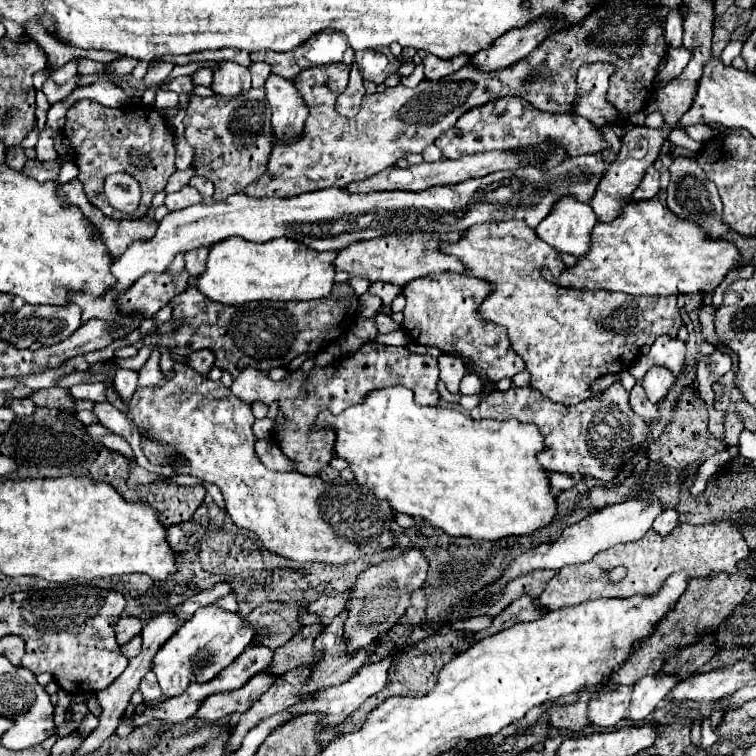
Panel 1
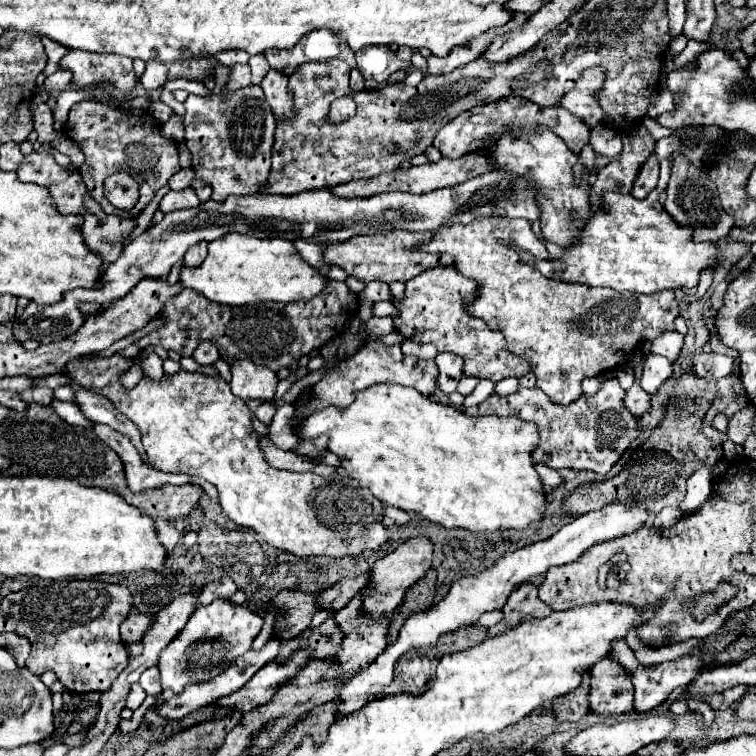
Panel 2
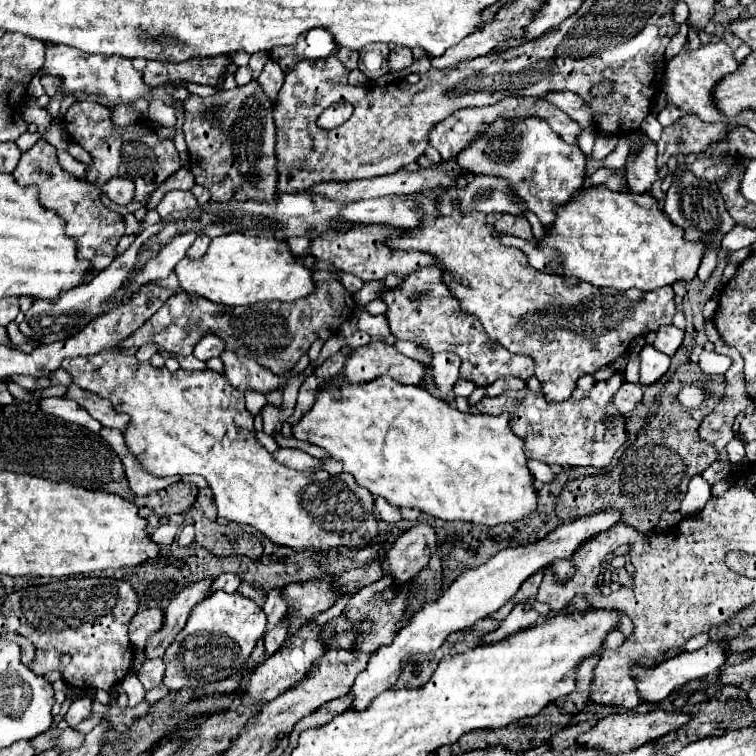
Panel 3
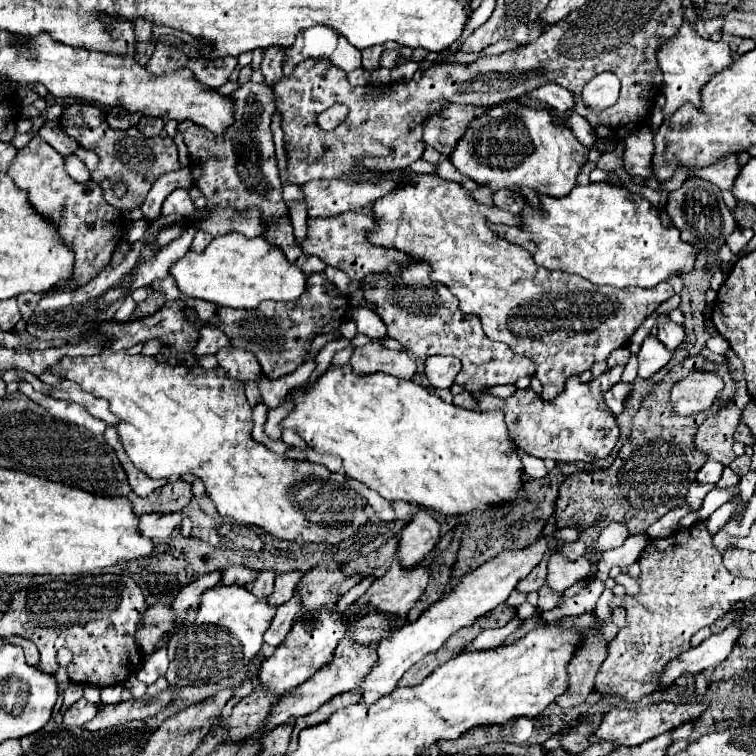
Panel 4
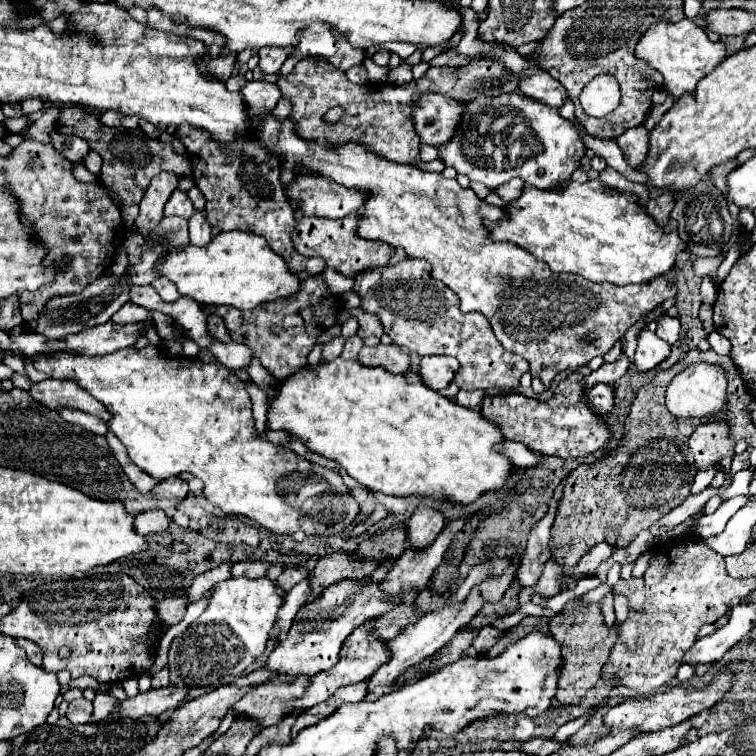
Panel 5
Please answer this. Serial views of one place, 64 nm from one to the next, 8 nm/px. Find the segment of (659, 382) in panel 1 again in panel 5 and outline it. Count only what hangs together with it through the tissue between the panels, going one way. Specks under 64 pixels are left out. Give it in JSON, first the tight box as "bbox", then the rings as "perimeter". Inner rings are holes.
{"bbox":[636,330,670,372],"perimeter":[[[644,330],[638,338],[636,346],[636,368],[638,372],[650,372],[660,362],[664,362],[670,356],[670,346],[660,340],[654,332]]]}

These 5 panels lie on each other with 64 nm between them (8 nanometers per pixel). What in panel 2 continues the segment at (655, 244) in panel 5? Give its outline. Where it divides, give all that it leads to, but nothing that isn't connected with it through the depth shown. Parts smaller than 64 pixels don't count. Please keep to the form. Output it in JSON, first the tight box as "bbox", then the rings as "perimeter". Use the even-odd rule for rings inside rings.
{"bbox":[532,162,722,294],"perimeter":[[[671,162],[660,163],[660,176],[654,192],[638,200],[630,194],[606,192],[606,210],[594,212],[582,232],[578,246],[566,250],[558,262],[532,262],[546,278],[560,282],[576,282],[586,286],[606,286],[612,290],[628,290],[636,294],[654,294],[662,290],[694,288],[704,268],[718,268],[722,256],[712,242],[694,242],[692,228],[680,226],[660,204],[658,197],[667,188]]]}

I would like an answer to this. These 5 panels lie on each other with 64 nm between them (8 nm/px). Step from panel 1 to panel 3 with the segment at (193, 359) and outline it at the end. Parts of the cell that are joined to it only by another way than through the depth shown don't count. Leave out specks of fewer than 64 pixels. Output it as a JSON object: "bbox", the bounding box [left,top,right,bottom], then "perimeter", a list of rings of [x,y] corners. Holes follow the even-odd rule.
{"bbox":[194,336,224,362],"perimeter":[[[204,336],[204,340],[200,340],[200,344],[196,344],[194,348],[194,356],[202,362],[208,362],[210,358],[216,358],[224,352],[224,342],[218,336]]]}

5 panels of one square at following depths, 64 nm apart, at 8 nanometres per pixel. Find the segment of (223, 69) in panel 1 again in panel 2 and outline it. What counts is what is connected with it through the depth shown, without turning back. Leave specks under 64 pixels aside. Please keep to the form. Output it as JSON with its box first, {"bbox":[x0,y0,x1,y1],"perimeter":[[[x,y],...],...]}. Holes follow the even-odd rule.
{"bbox":[224,64,250,92],"perimeter":[[[232,64],[224,90],[234,92],[234,90],[240,90],[246,86],[250,86],[250,66],[248,64]]]}

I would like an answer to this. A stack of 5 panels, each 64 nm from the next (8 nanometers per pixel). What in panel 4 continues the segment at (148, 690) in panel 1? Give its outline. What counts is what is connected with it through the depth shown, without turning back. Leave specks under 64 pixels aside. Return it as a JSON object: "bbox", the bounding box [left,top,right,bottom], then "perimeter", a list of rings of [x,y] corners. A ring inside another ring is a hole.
{"bbox":[136,646,169,686],"perimeter":[[[167,646],[151,655],[145,655],[142,667],[136,672],[136,678],[147,686],[154,683],[160,676],[165,675],[169,666]]]}

